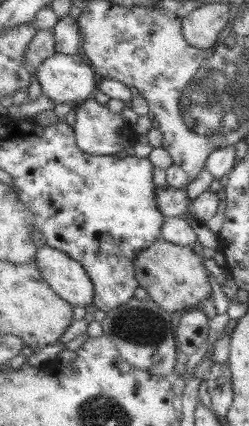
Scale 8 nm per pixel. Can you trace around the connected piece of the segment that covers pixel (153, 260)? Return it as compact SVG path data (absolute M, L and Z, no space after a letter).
M162 238L141 253L135 262L135 269L141 287L166 311L195 309L212 295L208 271L192 246L181 246Z

